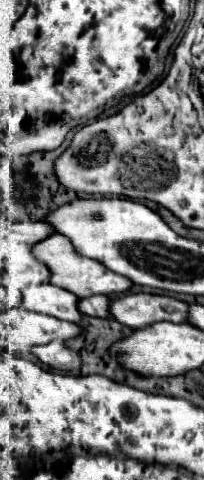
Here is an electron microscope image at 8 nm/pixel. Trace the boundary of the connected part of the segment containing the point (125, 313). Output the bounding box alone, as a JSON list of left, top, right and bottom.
[110,294,188,328]

